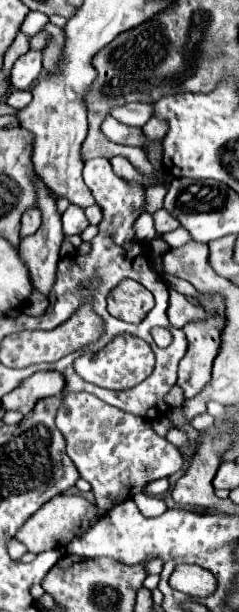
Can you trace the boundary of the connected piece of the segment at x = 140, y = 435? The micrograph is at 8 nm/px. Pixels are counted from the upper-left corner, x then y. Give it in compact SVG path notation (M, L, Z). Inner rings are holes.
M68 392L62 398L56 428L66 440L66 454L76 464L80 478L92 484L96 506L102 514L142 492L148 482L178 472L184 464L178 448L158 436L150 422L108 406L88 392Z

